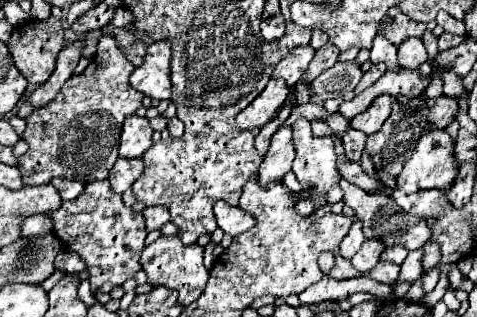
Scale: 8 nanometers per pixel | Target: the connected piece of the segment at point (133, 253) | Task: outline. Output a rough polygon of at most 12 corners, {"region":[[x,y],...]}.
{"region":[[107,179],[85,185],[53,235],[85,261],[91,293],[141,271],[145,219]]}

